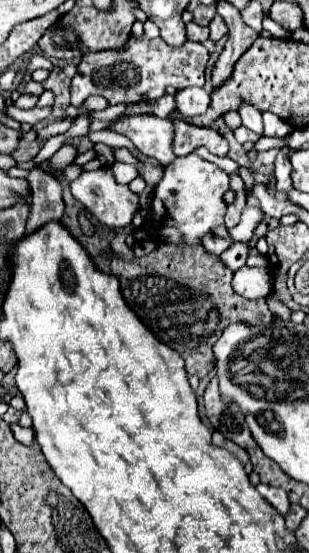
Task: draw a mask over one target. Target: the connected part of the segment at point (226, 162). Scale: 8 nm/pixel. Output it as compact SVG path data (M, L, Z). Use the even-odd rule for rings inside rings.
M195 149L193 151L195 155L201 155L203 159L207 159L207 161L211 161L211 163L215 163L217 167L221 167L221 171L225 171L225 173L235 173L237 169L239 169L239 165L231 159L231 157L219 157L219 155L213 155L213 153L209 153L207 149Z

